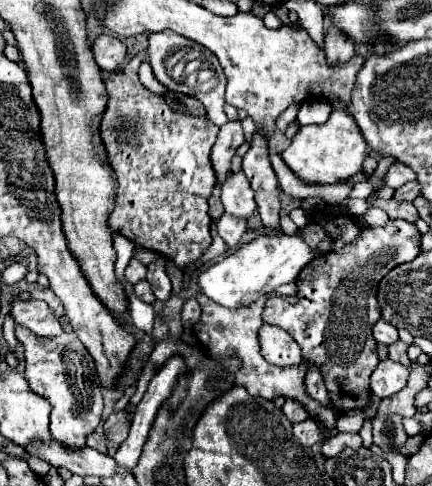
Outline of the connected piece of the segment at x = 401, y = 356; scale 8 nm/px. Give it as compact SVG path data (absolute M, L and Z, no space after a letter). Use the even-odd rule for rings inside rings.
M396 340L394 344L388 346L388 358L390 360L396 360L396 362L402 362L408 366L408 344L402 342L402 340Z

